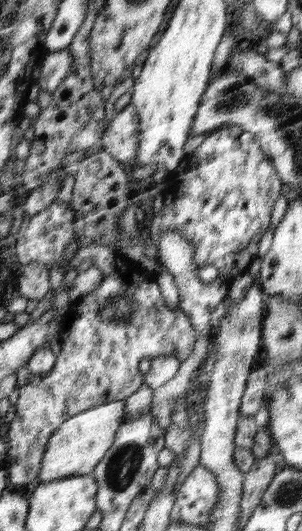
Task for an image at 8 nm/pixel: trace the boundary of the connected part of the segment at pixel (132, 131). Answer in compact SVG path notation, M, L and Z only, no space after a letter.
M130 103L111 120L101 136L99 147L115 161L120 161L123 165L131 164L140 140L139 120L135 106Z

